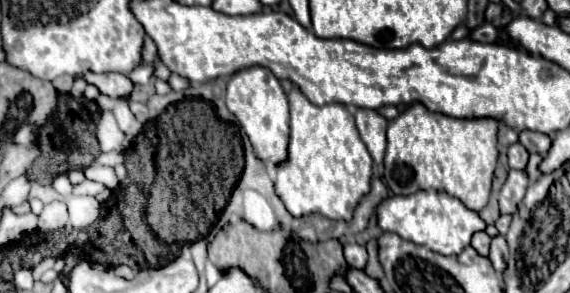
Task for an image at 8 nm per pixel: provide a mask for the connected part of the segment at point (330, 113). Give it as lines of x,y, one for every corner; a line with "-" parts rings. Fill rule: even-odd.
297,87
289,93
289,109
291,109
291,139
289,139
289,159
277,165
277,181
275,191
285,203
287,211
293,217
303,215
323,215
331,221
351,221
353,213
363,199
363,195
371,189
373,175
373,159
359,137
355,121
343,105
331,103
317,107
313,105

